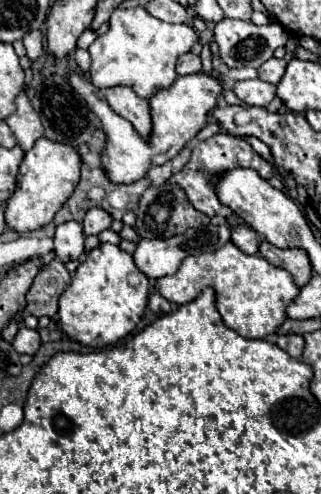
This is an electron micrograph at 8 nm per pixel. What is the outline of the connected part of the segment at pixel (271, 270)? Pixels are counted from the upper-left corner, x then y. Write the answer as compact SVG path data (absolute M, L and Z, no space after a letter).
M226 243L216 251L188 255L174 275L154 281L154 289L176 305L190 303L204 287L214 289L216 309L224 325L246 339L264 339L274 333L286 319L286 307L300 293L288 271L272 267L260 255L244 255L234 243Z

